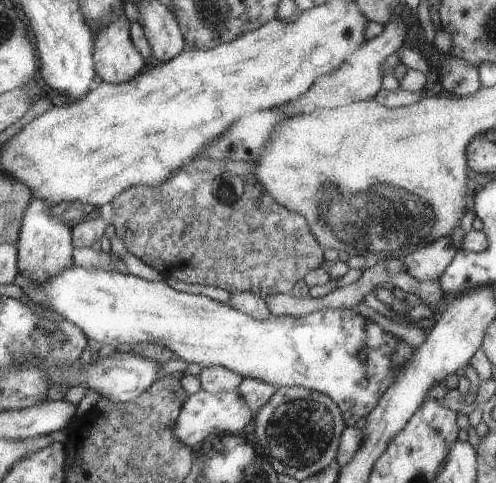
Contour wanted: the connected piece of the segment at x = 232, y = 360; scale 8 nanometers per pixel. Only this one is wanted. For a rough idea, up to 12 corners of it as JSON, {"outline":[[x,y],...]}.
{"outline":[[74,265],[29,300],[103,344],[331,396],[346,426],[400,338],[356,308],[256,320]]}

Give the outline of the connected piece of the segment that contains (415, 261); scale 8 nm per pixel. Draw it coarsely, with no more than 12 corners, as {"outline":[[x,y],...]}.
{"outline":[[446,235],[404,260],[410,276],[436,281],[458,253]]}

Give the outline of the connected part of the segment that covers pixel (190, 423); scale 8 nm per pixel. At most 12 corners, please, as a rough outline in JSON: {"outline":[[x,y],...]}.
{"outline":[[235,391],[189,396],[176,438],[194,448],[212,435],[242,433],[253,410]]}

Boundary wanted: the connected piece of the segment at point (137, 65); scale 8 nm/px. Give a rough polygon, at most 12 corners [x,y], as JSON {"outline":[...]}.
{"outline":[[126,13],[96,36],[98,75],[122,84],[138,76],[134,48]]}

